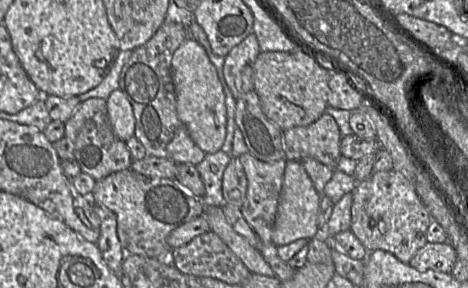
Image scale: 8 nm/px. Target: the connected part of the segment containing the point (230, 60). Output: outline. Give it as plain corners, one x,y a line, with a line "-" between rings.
251,32
224,57
223,77
235,99
254,89
253,65
260,48

